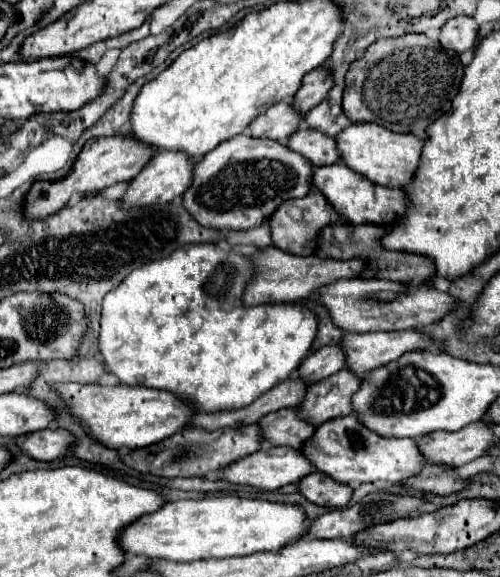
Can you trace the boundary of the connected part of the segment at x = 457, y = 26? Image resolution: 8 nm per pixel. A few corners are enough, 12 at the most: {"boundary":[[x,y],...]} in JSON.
{"boundary":[[470,16],[450,18],[440,44],[464,52],[476,42],[478,24]]}

